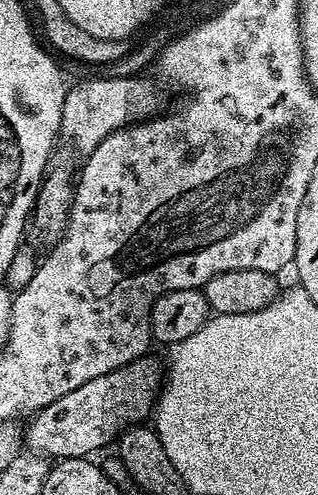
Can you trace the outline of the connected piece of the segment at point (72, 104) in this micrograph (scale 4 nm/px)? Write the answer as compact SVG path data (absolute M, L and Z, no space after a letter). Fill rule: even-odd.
M90 77L75 85L73 82L64 99L61 136L74 144L76 152L88 155L117 129L155 116L161 105L161 91L146 77Z

